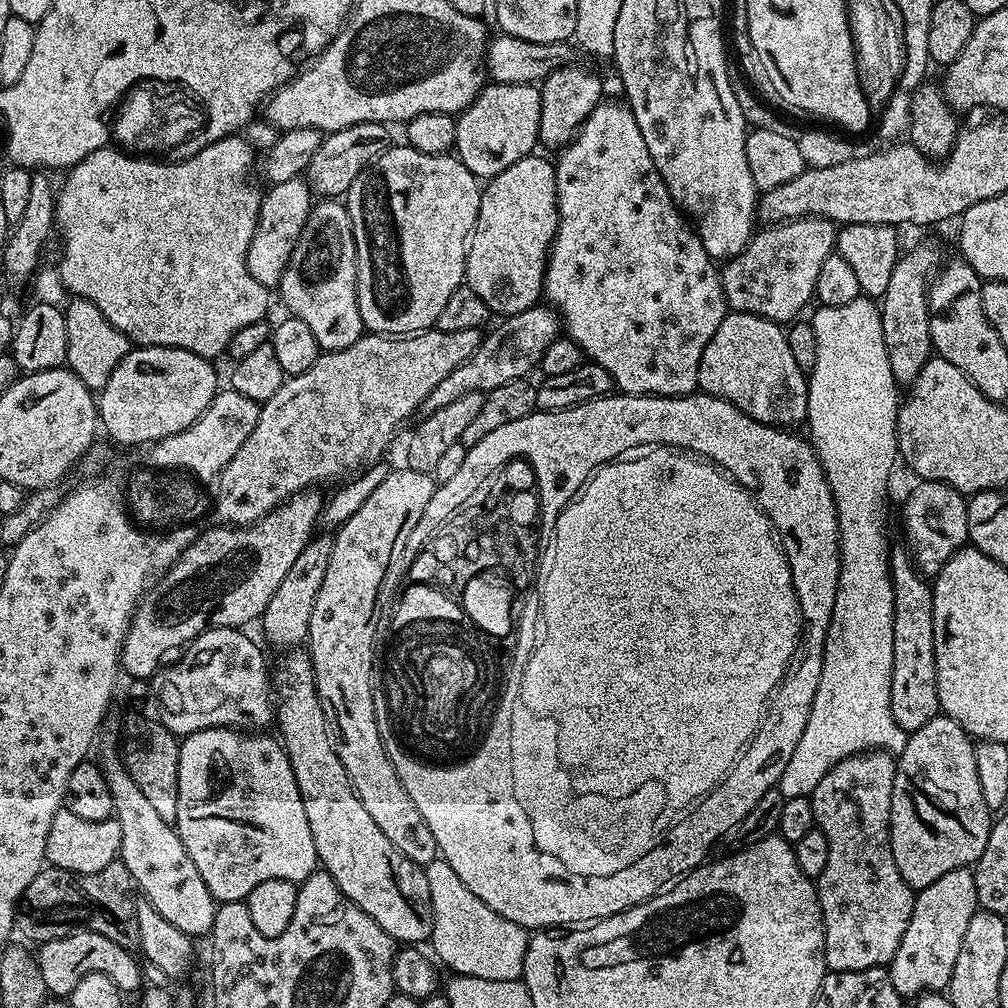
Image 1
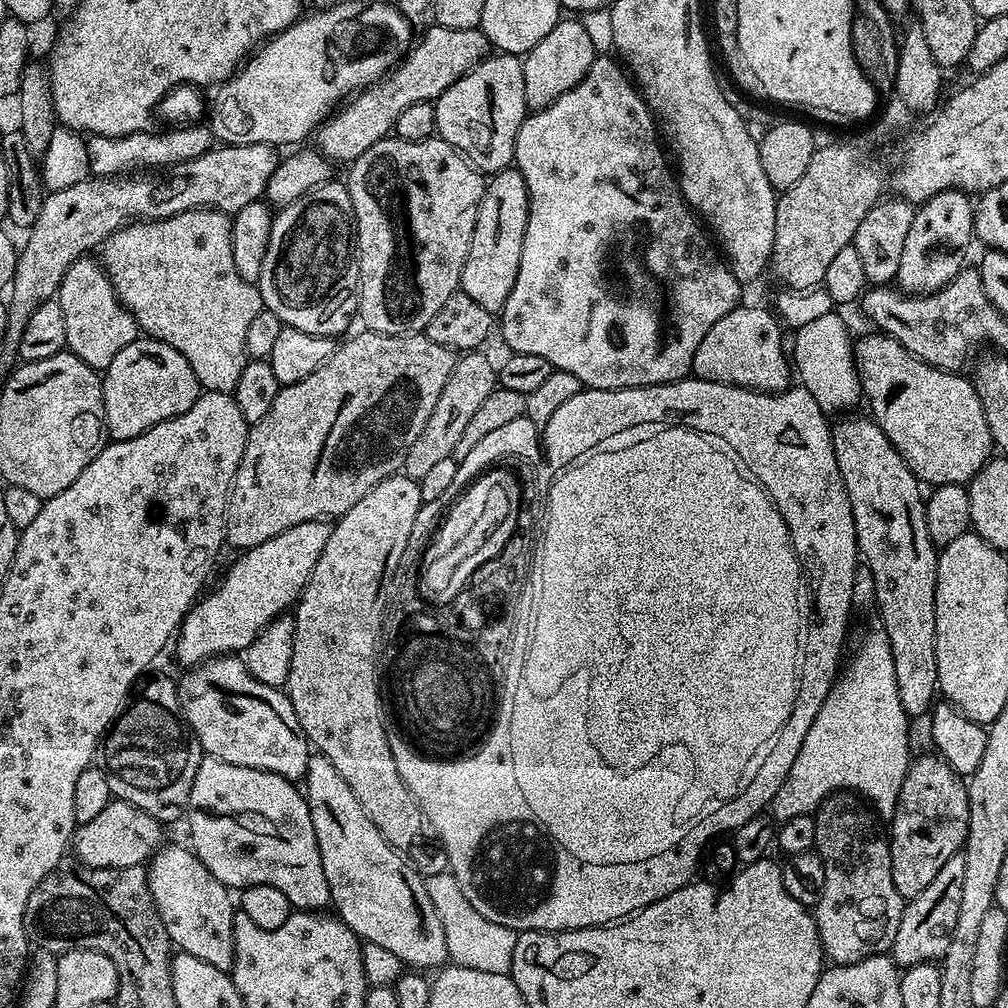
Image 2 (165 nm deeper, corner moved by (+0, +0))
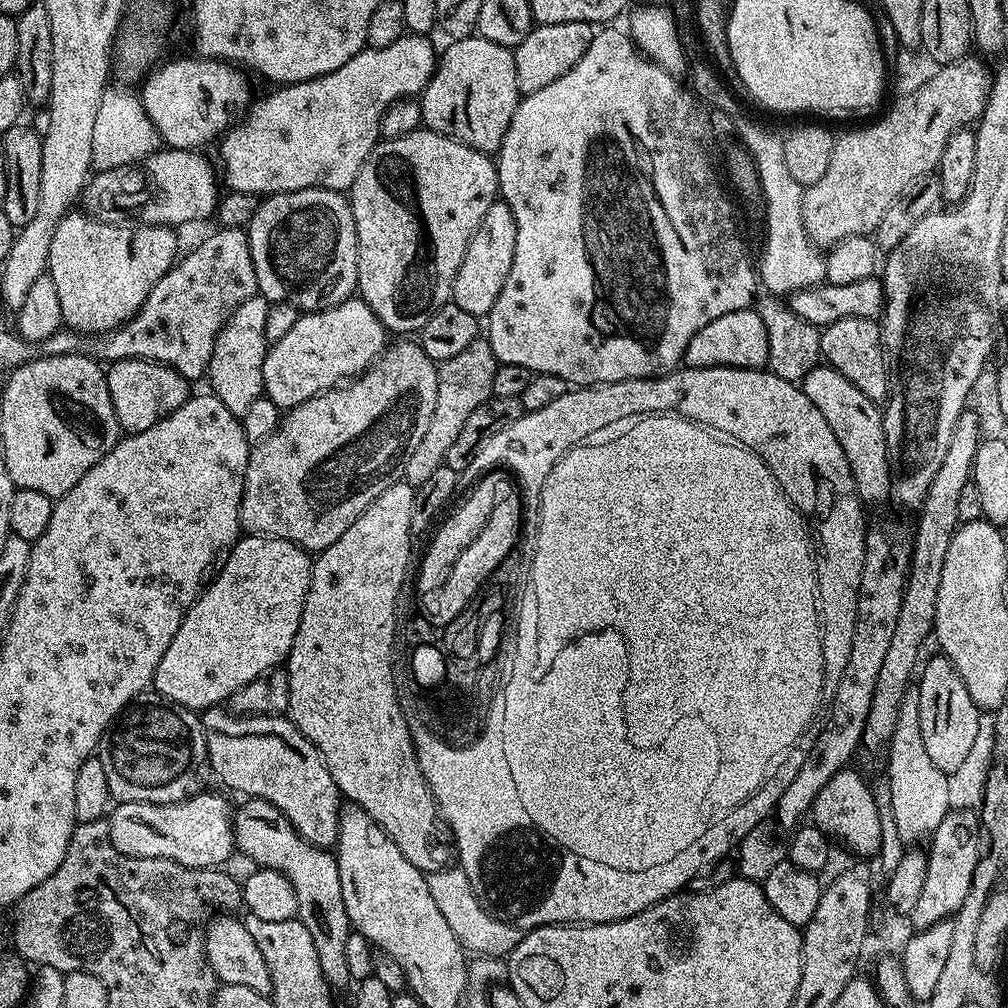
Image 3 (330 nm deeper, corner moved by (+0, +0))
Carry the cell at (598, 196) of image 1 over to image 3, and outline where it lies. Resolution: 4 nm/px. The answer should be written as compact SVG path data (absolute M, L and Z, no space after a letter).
M616 26L605 27L600 30L605 30L605 32L597 31L593 35L586 54L582 54L582 58L578 58L578 62L570 70L566 70L566 74L562 74L562 78L558 78L558 82L550 82L550 86L542 86L542 90L521 99L514 118L506 130L504 141L500 144L500 151L494 160L499 195L504 203L511 206L516 219L516 241L514 242L514 262L510 266L510 274L506 274L506 286L502 286L502 294L498 294L498 302L494 302L494 306L489 310L486 317L486 339L500 364L526 366L534 374L537 372L554 374L570 386L609 385L623 380L651 380L654 376L667 376L668 373L675 372L677 368L681 367L686 346L690 346L690 338L694 338L694 334L698 334L698 330L702 330L702 326L714 322L714 318L722 318L722 314L734 314L734 310L749 307L758 292L758 272L754 267L753 257L752 260L748 257L748 244L740 237L740 224L736 221L736 212L732 209L732 200L723 192L725 181L722 176L722 181L720 181L720 176L716 173L716 140L712 137L712 124L708 121L709 109L687 87L684 89L676 81L679 79L673 73L668 72L662 66L658 66L655 60L649 60L637 48L636 43L632 41L632 37L627 31L621 30L619 32L618 29L612 27Z

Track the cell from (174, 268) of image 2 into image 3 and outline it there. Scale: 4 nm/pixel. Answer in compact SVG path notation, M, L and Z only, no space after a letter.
M253 298L233 308L224 329L214 342L214 354L208 363L206 380L212 383L211 395L217 396L237 418L242 418L250 405L264 395L264 375L262 366L268 353L270 342L266 338L266 314L269 301Z

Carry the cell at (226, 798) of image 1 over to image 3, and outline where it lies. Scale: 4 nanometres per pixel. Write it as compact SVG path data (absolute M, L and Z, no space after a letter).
M248 798L240 809L235 809L230 820L230 832L234 837L234 844L253 860L253 865L262 868L273 868L275 872L281 872L294 886L294 894L298 900L296 916L304 923L306 930L310 932L310 938L314 938L314 950L318 950L318 966L322 966L322 974L326 978L329 988L339 990L347 984L353 983L350 970L346 970L346 938L350 931L346 906L342 902L342 882L338 878L338 866L336 857L329 849L318 848L304 840L296 833L294 826L275 806L265 800Z

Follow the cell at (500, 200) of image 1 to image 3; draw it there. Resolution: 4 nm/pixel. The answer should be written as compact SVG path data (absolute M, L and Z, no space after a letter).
M497 198L470 238L466 258L462 258L462 266L458 266L458 274L454 278L451 303L462 306L462 310L467 310L469 314L487 317L494 302L498 302L498 294L502 294L502 286L506 286L506 274L510 274L510 266L514 262L515 241L516 219L512 208L503 199Z

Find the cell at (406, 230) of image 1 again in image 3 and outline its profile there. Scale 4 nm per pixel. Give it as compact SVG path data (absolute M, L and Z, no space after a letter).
M417 130L393 140L381 139L377 143L376 149L366 158L366 162L362 162L358 170L358 178L354 178L350 189L350 203L354 214L354 226L358 234L358 282L356 283L358 296L366 302L366 306L370 306L370 310L374 310L374 314L384 323L389 333L419 333L420 328L426 326L426 322L430 322L430 314L434 314L434 310L438 310L443 304L451 301L454 278L458 274L458 266L462 266L462 258L466 258L470 238L478 230L482 218L486 218L486 210L490 210L490 206L497 198L496 166L489 153L480 152L477 148L472 148L460 140L452 139L451 136L427 130Z

